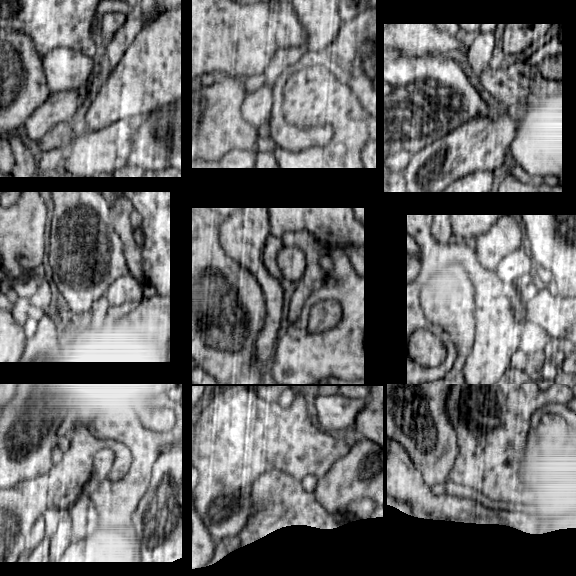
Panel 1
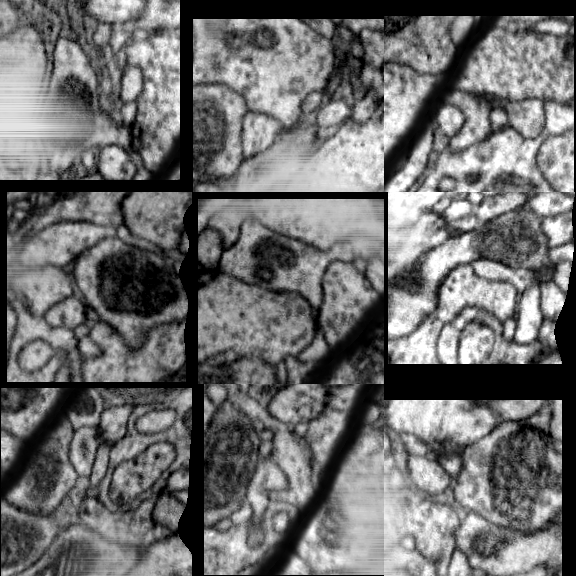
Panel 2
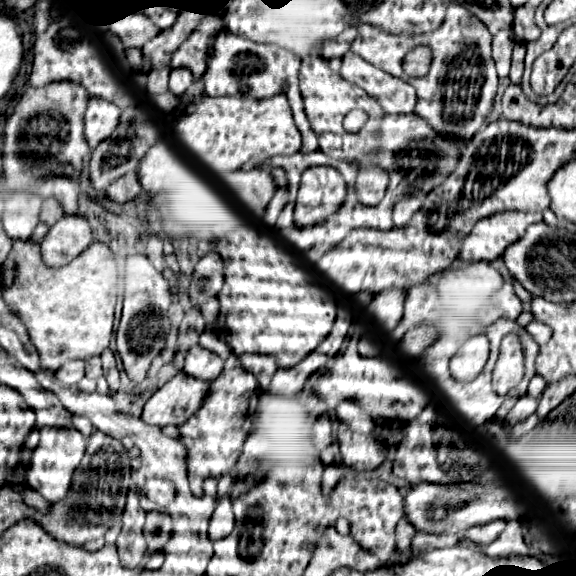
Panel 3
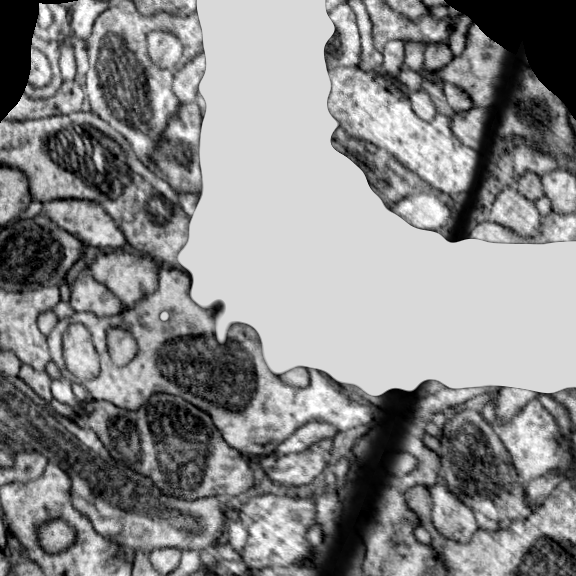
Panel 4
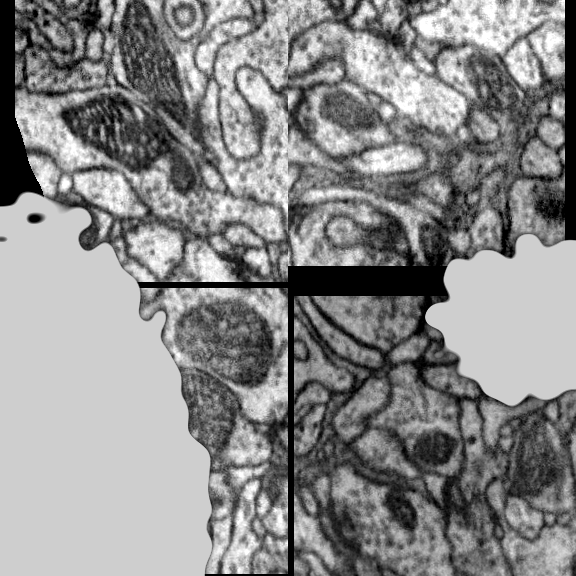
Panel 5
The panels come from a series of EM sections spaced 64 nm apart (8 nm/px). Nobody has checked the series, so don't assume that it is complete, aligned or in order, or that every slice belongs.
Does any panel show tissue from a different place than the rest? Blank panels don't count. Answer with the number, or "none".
none

